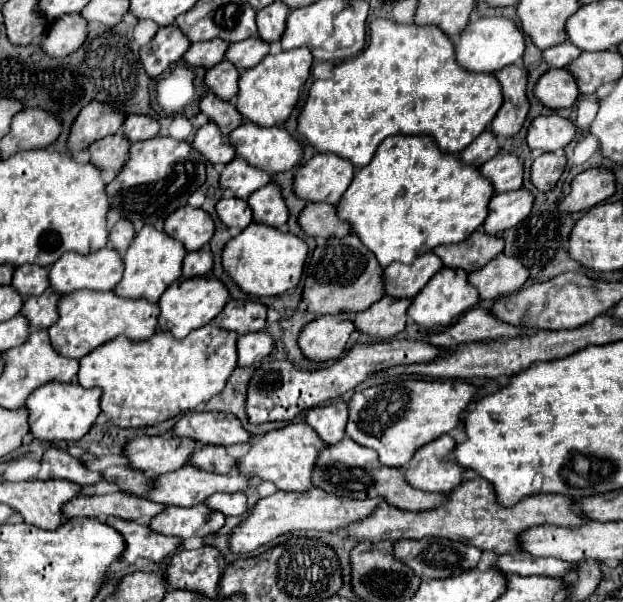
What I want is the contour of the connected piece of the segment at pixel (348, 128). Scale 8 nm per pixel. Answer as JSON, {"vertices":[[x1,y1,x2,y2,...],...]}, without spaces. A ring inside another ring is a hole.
{"vertices":[[375,19,375,21,369,23,369,45,367,45,357,57,351,57,351,59,335,65,331,73,333,73,333,75,331,75,329,79,317,79,317,81,313,81,313,85,311,85,311,89,309,89,309,97,307,97,307,101,305,101,305,105,301,107,301,113,299,113,299,117,297,117,297,133,299,133,309,145,313,145,315,151,319,151,319,153,335,153,335,155,351,161,355,169,365,167,365,165,371,161,377,145,379,145,383,139,391,137,391,135,429,135,429,137,435,139,435,143,437,143,437,147,439,147,441,153,459,155,475,137,479,137,479,135,489,127,489,123,493,121,493,117,497,115,497,111,499,111,499,107,501,107,501,103,503,103,501,87,499,87,495,75,471,73,471,71,461,69,461,67,455,63,455,53,453,53,453,41,451,41,451,37,443,35,443,31,437,29,437,27,433,27,433,25,427,25,427,27,421,27,421,25,415,25,415,23,411,23,411,25,399,25,399,23,389,21,389,19]]}

